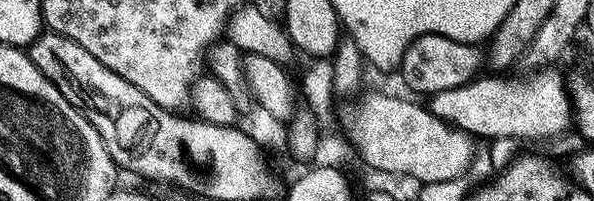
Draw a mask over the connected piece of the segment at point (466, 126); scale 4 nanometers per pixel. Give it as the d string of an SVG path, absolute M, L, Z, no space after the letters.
M553 66L543 68L529 74L526 80L504 80L501 74L482 75L455 90L432 93L427 107L435 118L473 138L498 136L509 140L514 136L517 140L545 140L567 131L575 120L566 77L561 77L557 70Z

